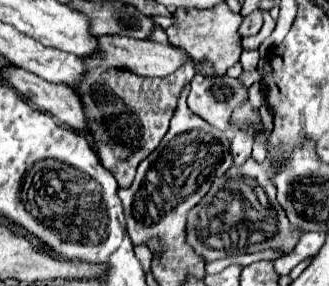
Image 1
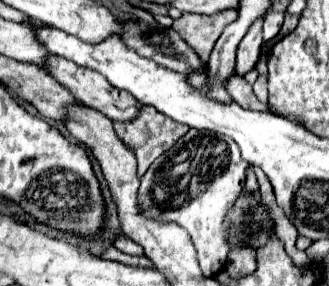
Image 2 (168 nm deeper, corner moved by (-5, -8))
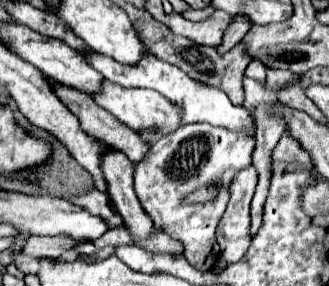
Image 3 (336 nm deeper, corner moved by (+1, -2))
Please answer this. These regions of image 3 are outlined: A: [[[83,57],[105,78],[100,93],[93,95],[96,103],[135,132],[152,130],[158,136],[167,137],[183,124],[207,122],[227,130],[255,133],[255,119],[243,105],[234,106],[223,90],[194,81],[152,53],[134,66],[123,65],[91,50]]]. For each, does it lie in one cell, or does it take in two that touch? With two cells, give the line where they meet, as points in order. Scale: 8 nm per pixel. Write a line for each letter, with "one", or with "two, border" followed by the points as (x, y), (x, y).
A: two, border (105, 79), (126, 87), (143, 87), (156, 90), (180, 107), (184, 123)

